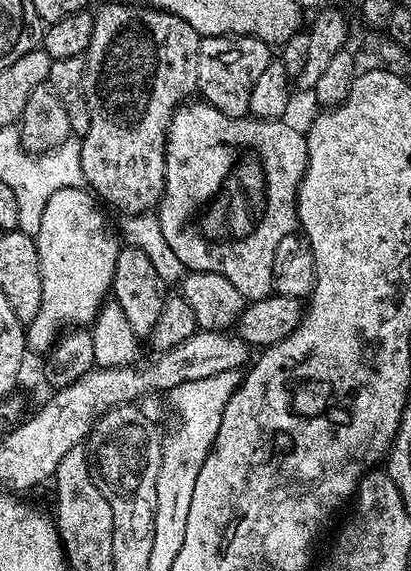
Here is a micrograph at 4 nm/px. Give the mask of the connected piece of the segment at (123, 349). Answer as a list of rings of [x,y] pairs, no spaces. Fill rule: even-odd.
[[[82,186],[62,188],[54,192],[45,204],[43,219],[40,220],[40,232],[35,235],[37,254],[40,256],[41,304],[34,321],[27,323],[26,345],[31,351],[36,350],[39,354],[45,353],[57,341],[60,329],[87,325],[86,322],[98,312],[94,318],[94,326],[92,325],[95,367],[133,366],[139,361],[140,339],[136,336],[136,332],[132,332],[132,327],[129,326],[118,302],[107,300],[100,307],[113,287],[116,257],[122,247],[117,233],[110,231],[110,224],[101,208],[104,209],[99,199],[89,189]]]

